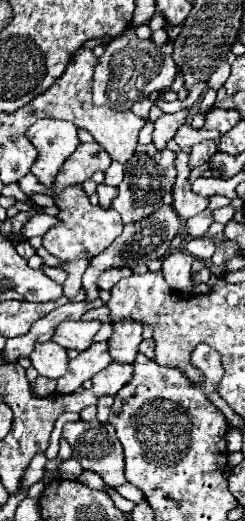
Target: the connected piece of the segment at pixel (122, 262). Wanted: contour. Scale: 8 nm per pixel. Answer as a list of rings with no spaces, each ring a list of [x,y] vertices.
[[[162,207],[152,217],[142,219],[140,223],[128,223],[128,225],[124,225],[122,235],[108,249],[104,249],[100,255],[92,257],[88,269],[86,269],[84,277],[82,277],[82,287],[84,287],[84,295],[86,295],[84,301],[92,303],[92,301],[96,301],[100,297],[98,277],[106,269],[112,269],[112,267],[130,267],[130,269],[134,269],[136,265],[146,265],[148,261],[164,257],[168,253],[170,241],[176,237],[176,233],[180,231],[180,227],[182,225],[180,225],[180,219],[178,219],[174,207]]]

